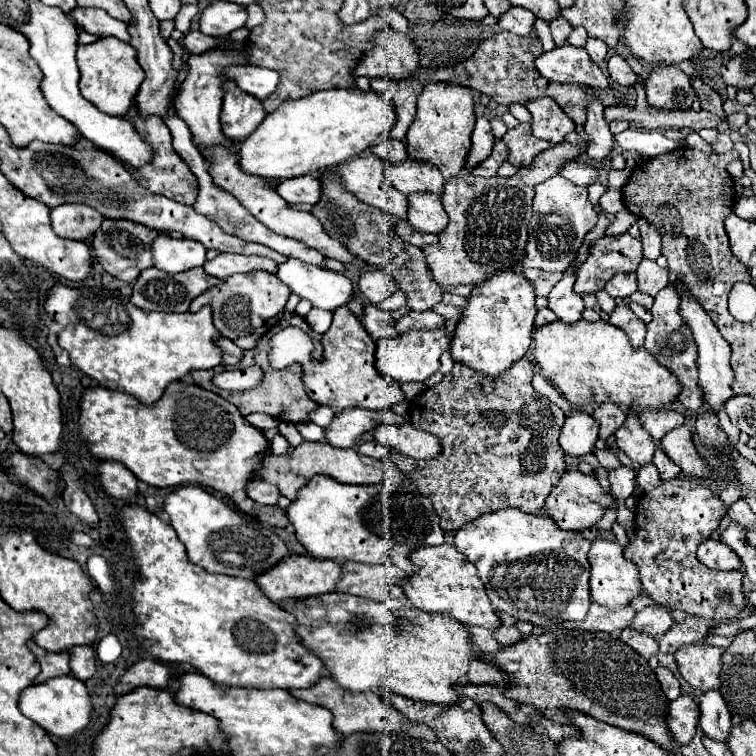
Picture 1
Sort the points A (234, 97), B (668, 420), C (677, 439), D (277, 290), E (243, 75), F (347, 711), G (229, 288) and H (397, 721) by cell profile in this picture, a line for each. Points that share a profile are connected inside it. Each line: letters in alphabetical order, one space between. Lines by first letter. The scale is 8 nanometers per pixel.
A
B
C
D G
E
F H

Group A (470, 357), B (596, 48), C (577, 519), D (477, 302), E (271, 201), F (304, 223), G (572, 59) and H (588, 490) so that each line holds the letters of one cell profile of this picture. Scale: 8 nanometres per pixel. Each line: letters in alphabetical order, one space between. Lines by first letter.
A D
B
C H
E F
G

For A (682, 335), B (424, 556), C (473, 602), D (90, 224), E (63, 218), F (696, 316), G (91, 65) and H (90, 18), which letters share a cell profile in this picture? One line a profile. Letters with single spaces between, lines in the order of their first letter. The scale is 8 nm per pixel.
A
B C
D E
F
G
H

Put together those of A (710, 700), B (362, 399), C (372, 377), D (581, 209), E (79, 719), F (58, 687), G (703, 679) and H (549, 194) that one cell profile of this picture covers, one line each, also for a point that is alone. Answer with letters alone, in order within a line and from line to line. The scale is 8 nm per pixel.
A
B C
D H
E F
G

